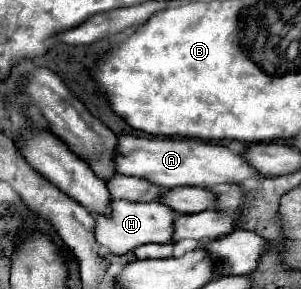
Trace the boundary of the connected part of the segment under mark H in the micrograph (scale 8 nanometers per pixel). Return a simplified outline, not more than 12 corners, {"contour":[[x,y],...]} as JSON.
{"contour":[[113,201],[97,243],[123,255],[175,243],[177,213],[161,201]]}

